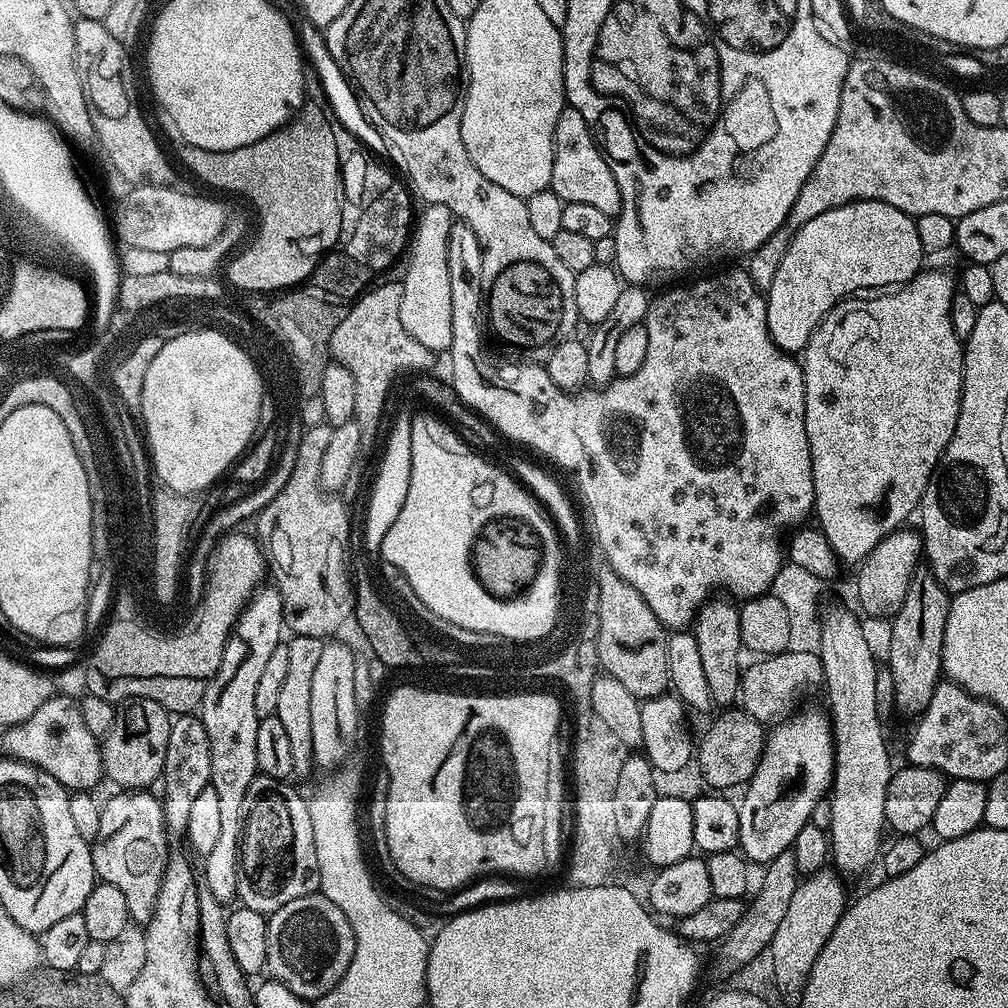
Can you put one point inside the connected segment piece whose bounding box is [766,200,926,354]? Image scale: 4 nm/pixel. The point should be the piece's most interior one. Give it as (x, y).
(868, 244)

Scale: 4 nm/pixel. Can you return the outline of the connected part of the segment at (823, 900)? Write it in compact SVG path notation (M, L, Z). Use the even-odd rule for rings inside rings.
M821 870L809 875L796 885L794 898L790 898L790 907L786 909L778 931L774 933L770 949L772 976L776 979L776 988L780 991L781 998L792 1006L799 1005L810 970L818 954L822 954L822 946L826 946L830 934L834 934L834 926L838 926L844 909L850 903L850 895L844 889L843 882L845 883L832 870Z

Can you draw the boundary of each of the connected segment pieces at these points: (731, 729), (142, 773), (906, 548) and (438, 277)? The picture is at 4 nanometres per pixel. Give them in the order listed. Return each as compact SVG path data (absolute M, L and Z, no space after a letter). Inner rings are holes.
M728 708L721 714L724 721L730 722L730 726L726 722L711 724L701 742L699 739L697 743L696 766L698 764L697 769L703 783L712 787L709 789L726 792L734 786L743 787L752 779L767 743L767 733L765 725L743 709ZM724 756L730 756L730 764L724 764Z
M131 697L123 706L116 708L114 726L102 737L100 762L102 772L120 790L148 790L152 783L164 775L166 742L170 742L170 726L173 717L158 702L150 698Z
M901 526L882 538L882 542L878 542L878 546L874 546L874 550L858 565L860 573L856 576L856 596L860 599L859 611L865 617L895 616L902 602L906 602L906 590L910 590L912 577L916 575L921 564L922 536L919 531L911 532L908 526Z
M430 204L423 209L425 212L419 213L418 219L414 224L414 231L410 236L410 251L407 253L410 258L410 270L406 270L406 278L402 282L404 289L402 290L402 306L400 307L400 317L402 318L402 326L406 326L406 334L410 334L410 338L418 338L418 342L422 342L422 346L426 346L431 352L437 354L447 353L452 347L452 299L450 298L450 266L448 265L448 243L450 242L450 230L454 223L452 211L441 204Z

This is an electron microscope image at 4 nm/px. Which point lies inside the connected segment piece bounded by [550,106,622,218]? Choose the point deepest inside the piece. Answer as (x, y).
(581, 174)

